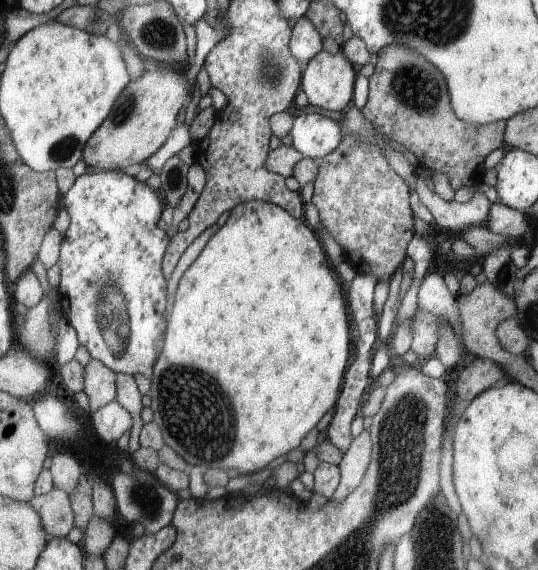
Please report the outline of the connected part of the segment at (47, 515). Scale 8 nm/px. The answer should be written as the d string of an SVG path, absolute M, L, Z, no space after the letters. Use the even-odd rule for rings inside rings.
M54 487L47 494L34 495L29 504L39 512L49 538L67 537L75 517L69 495L64 490Z

